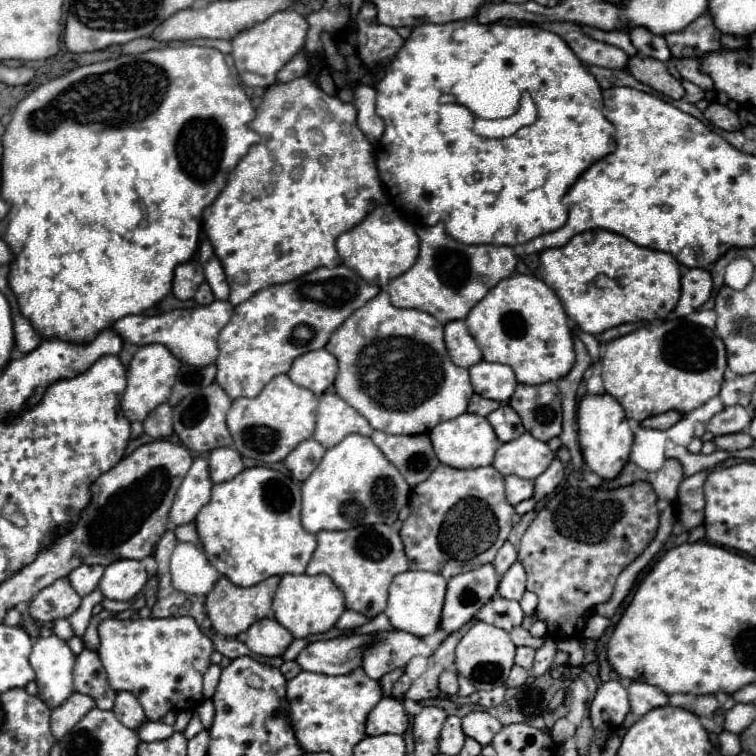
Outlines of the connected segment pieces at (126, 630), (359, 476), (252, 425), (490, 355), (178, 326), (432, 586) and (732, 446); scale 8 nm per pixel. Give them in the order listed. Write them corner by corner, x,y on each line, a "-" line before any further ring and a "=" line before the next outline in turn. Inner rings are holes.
167,617
167,619
139,619
139,621
119,621
105,619
99,625
99,659
107,671
109,685
115,691
133,693
145,709
149,721
159,721
167,711
195,711
203,701
203,673
211,665
213,643
203,635
193,617
=
347,435
339,445
327,449
325,457
317,465
317,469
309,475
309,479
301,487
303,505
301,505
301,523
309,533
319,531
343,531
359,525
375,525
387,523
393,525
403,505
409,499
409,485
405,483
403,475
397,471
395,465
375,447
375,443
365,435
=
277,375
253,399
235,399
227,413
227,427
233,437
233,447
243,455
263,463
283,461
301,441
315,431
317,395
305,387
295,385
287,375
=
511,275
499,281
465,317
467,329
483,351
483,359
509,365
519,383
559,381
575,363
567,315
555,291
533,275
=
213,301
211,305
193,307
193,309
173,309
161,315
127,315
113,323
113,329
127,341
135,345
161,343
165,345
179,361
189,363
193,367
205,367
215,363
217,337
219,331
229,323
233,313
233,305
229,301
=
429,571
399,573
389,587
389,601
387,601
385,615
389,617
391,625
399,631
407,631
417,637
431,635
439,631
445,589
447,589
447,579
439,573
429,573
=
743,431
743,433
735,433
735,435
715,437
713,443
717,449
723,449
723,451
741,451
741,449
747,449
753,445
753,437

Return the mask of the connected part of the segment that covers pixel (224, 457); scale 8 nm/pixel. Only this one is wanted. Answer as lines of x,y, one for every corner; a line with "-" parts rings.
217,447
209,455
209,475
213,483
225,483
243,469
245,465
241,461
241,455
231,447

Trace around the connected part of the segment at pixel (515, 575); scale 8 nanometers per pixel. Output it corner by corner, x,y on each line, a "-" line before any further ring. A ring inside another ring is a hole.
519,561
501,577
499,593
505,599
521,601
521,597
525,593
525,571
523,571
523,565

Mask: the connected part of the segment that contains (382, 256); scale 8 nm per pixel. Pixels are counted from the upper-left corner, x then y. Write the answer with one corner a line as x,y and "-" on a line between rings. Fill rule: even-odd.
383,205
373,209
359,225
337,237
337,253
343,265
351,267
361,279
385,289
391,279
413,267
419,255
419,237
413,225
393,205

